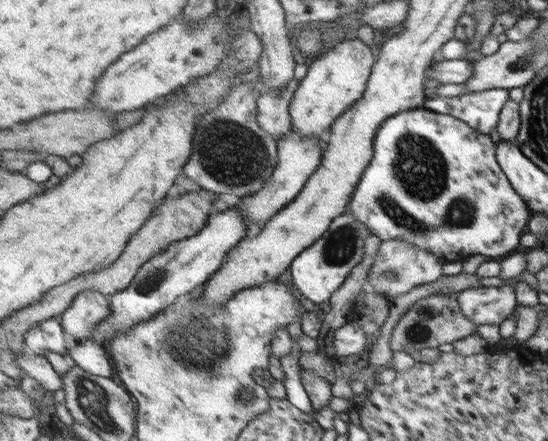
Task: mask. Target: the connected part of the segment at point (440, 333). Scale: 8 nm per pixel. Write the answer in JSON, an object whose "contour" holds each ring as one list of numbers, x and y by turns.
{"contour":[[432,293,425,299,416,301,399,319,391,333,391,349,394,353,398,351,414,353,422,349,426,351,428,348,460,341,477,331,478,325,462,312,462,305,456,297]]}

